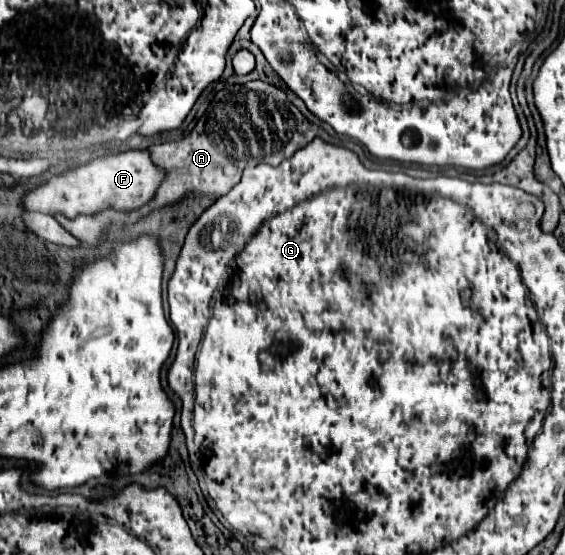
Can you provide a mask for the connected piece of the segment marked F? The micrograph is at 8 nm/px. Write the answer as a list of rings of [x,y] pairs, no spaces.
[[[129,150],[121,154],[95,158],[89,164],[53,176],[43,186],[31,190],[23,202],[25,202],[25,210],[35,210],[49,216],[63,214],[65,218],[75,218],[79,214],[99,214],[107,208],[119,212],[133,212],[139,210],[155,196],[163,178],[165,178],[165,170],[151,162],[149,150]]]

